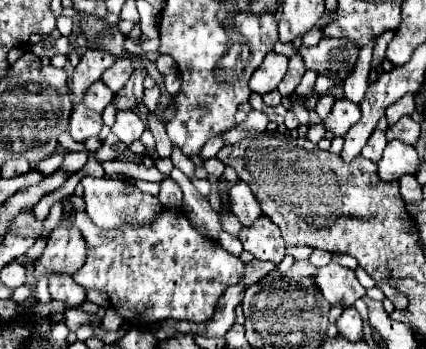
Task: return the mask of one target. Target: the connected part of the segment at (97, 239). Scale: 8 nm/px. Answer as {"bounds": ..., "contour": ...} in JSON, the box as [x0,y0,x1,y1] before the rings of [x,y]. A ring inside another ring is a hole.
{"bounds":[73,211,245,325],"contour":[[[77,211],[75,225],[87,243],[87,261],[79,273],[73,275],[75,283],[83,289],[105,291],[111,307],[131,323],[153,325],[165,319],[209,321],[225,289],[241,281],[245,265],[223,247],[203,239],[183,217],[179,211],[165,211],[145,227],[123,225],[115,231],[103,231],[85,211]],[[167,217],[173,217],[169,225]]]}

